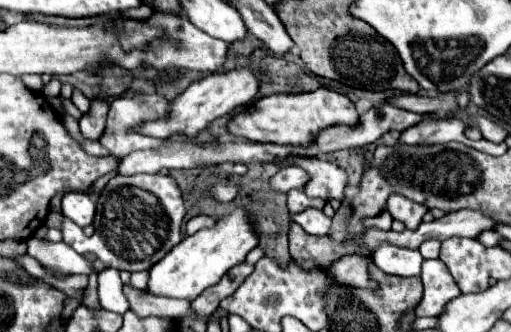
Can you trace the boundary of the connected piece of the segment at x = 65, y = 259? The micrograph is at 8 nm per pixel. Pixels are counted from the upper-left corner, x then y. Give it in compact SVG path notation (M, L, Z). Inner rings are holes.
M38 238L28 240L28 254L34 256L42 266L56 270L56 272L66 272L66 274L90 274L92 270L100 272L104 270L100 262L90 264L84 256L76 254L68 244L64 242L40 242Z

